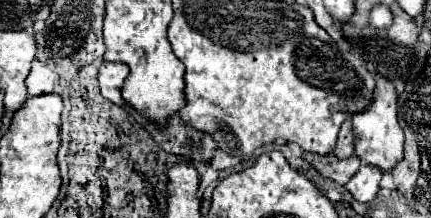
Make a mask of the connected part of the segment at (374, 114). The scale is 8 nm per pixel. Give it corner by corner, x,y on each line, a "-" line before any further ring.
378,77
378,87
374,89
374,99
370,107
352,117
352,133
354,133
354,153
360,161
378,167
382,173
392,171
392,167
402,159
404,149
404,131
398,125
398,107
396,107
396,91
394,85
388,85
384,77

